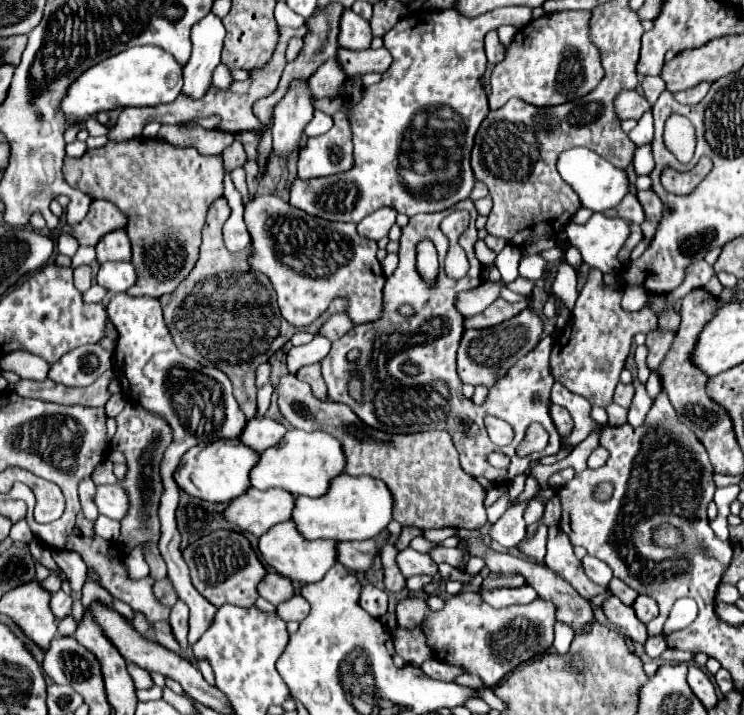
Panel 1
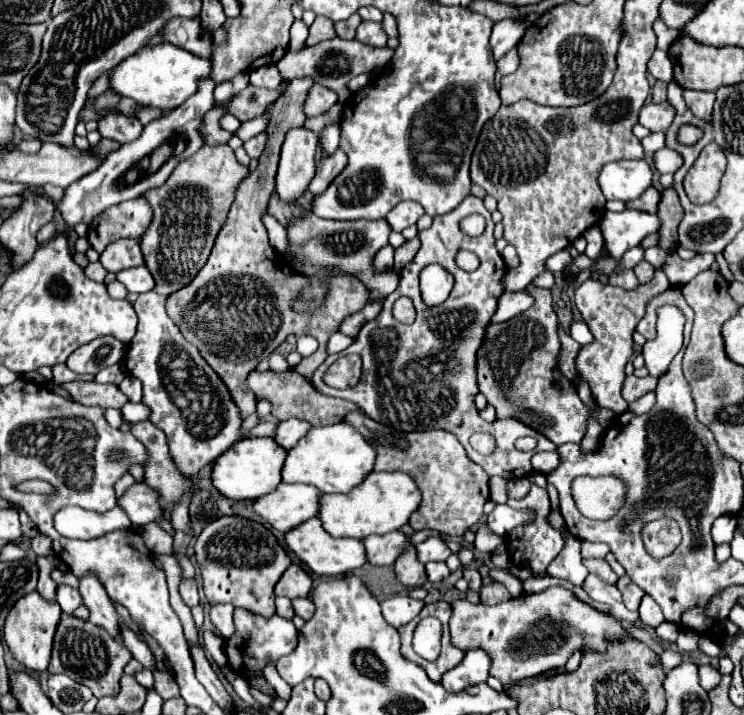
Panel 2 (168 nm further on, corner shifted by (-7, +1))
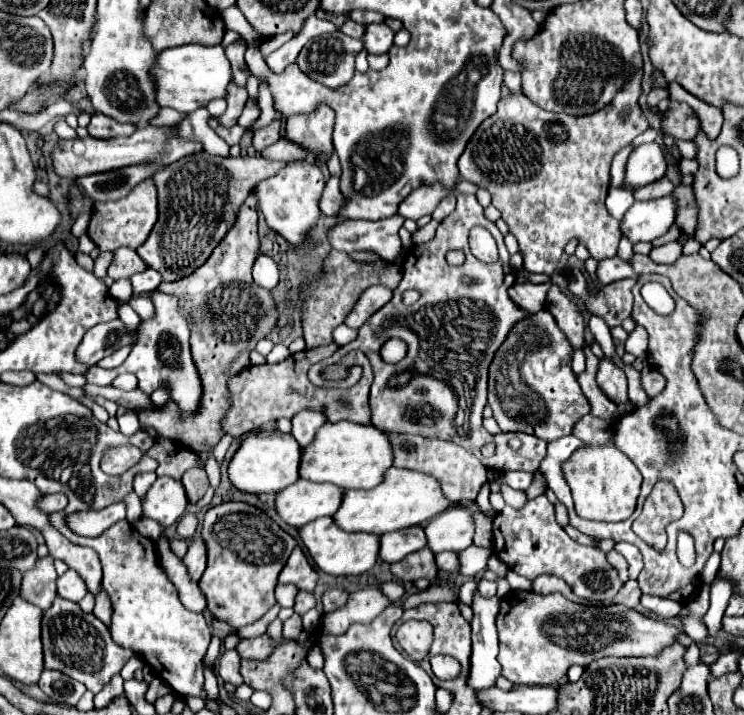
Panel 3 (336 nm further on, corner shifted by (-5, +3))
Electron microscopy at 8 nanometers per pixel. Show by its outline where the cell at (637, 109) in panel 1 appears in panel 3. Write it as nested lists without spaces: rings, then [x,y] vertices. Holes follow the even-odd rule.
[[[671,101],[671,107],[661,121],[661,131],[665,135],[673,135],[675,139],[691,141],[699,129],[701,125],[699,117],[695,117],[695,111],[687,103]]]

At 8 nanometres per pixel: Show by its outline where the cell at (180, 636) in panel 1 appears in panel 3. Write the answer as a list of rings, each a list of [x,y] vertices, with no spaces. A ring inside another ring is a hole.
[[[201,535],[193,537],[183,563],[189,567],[191,577],[195,581],[199,581],[201,575],[203,575],[203,571],[205,571],[205,565],[207,565],[207,547],[205,547],[205,541],[203,541]]]

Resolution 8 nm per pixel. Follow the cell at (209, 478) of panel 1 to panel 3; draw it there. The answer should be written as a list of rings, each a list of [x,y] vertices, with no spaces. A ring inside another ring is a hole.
[[[279,429],[249,433],[229,465],[229,477],[237,489],[247,493],[279,493],[299,479],[299,457],[301,445]]]

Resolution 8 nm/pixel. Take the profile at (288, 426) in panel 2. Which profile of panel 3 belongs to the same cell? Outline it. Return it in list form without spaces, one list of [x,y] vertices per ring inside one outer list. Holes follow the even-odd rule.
[[[301,411],[291,419],[291,423],[293,423],[293,437],[301,447],[307,447],[315,439],[319,427],[327,423],[327,417],[315,411]]]

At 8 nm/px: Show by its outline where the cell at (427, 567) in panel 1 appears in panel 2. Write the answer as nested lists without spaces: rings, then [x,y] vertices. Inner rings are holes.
[[[429,537],[427,541],[415,545],[417,549],[417,559],[421,563],[429,563],[429,561],[447,561],[447,557],[451,555],[451,551],[447,549],[447,545],[439,539],[439,537]]]

